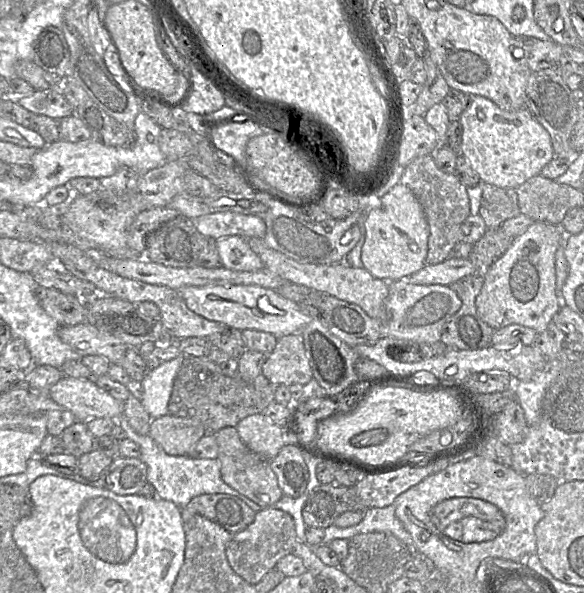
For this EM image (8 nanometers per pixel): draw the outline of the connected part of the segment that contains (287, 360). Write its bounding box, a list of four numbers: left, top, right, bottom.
[261,333,312,386]

